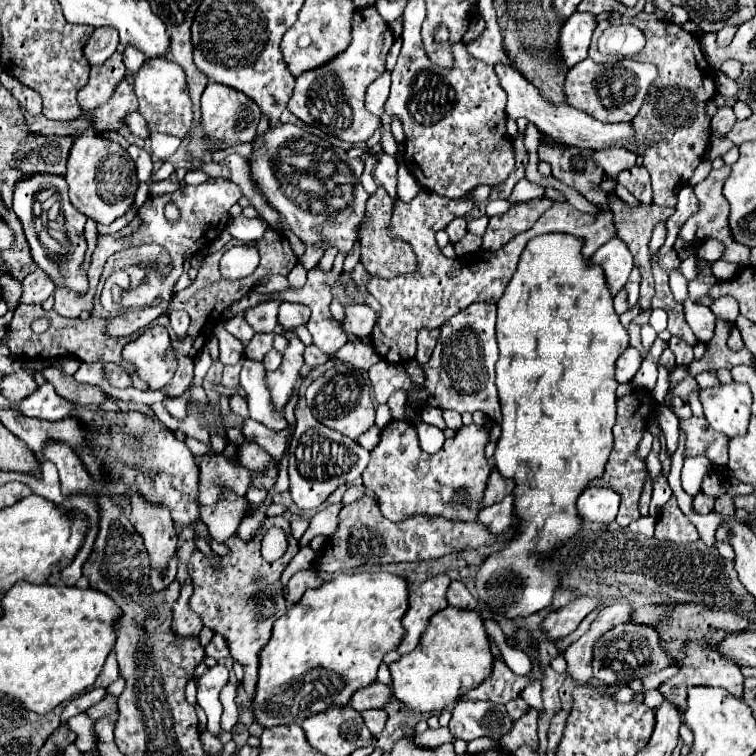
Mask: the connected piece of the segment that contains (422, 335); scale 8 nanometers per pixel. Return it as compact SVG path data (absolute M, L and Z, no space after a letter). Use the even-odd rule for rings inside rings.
M423 329L417 335L417 353L415 353L415 361L419 363L427 363L427 359L431 357L435 343L439 337L439 329Z

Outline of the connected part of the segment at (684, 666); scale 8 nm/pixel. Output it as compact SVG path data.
M677 603L675 607L639 607L631 613L631 623L655 627L659 631L659 639L663 637L663 649L669 655L679 653L679 675L663 681L659 685L659 693L671 701L679 711L685 711L687 701L687 689L693 685L713 685L727 689L733 697L743 697L743 675L737 663L731 663L731 659L723 659L719 651L707 651L703 643L719 643L727 631L745 631L749 627L747 617L739 615L733 609L707 609L703 603Z

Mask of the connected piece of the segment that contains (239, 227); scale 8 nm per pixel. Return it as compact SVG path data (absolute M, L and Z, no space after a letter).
M245 215L233 217L231 223L227 223L227 231L231 233L233 239L245 241L245 243L255 243L263 237L263 233L267 231L267 223L263 219L247 219Z

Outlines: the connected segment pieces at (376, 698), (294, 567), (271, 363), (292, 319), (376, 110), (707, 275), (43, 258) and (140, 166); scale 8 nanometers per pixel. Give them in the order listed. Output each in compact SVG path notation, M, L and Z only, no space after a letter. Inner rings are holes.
M375 681L375 683L371 683L371 685L367 685L367 687L359 689L359 691L355 691L355 695L351 697L349 705L355 711L359 711L359 713L365 711L365 709L381 709L389 701L391 695L393 693L391 693L391 689L387 685Z
M305 545L305 547L301 547L301 549L299 549L299 553L293 557L293 561L287 565L287 569L285 569L285 571L283 571L283 575L281 575L283 587L287 585L287 581L289 581L289 579L291 579L291 577L293 577L297 571L311 567L313 559L315 559L315 551L311 549L311 545Z
M275 349L271 350L263 359L266 371L274 371L279 367L282 361L282 355Z
M283 303L279 307L279 315L277 315L277 323L281 327L299 327L305 325L309 321L309 309L305 305L299 303Z
M385 71L379 79L375 79L369 89L367 89L367 95L365 95L365 107L367 111L371 111L373 115L381 117L383 115L383 107L385 107L385 101L387 101L387 95L389 95L389 71Z
M699 259L697 267L699 267L697 277L695 277L693 281L689 281L689 297L691 297L693 301L697 301L699 297L707 295L709 289L711 289L711 285L715 285L715 277L713 277L713 273L711 273L711 265L709 265L707 261Z
M33 175L25 181L19 181L13 195L13 211L23 225L35 265L51 277L55 287L65 285L77 295L87 295L89 279L87 273L81 271L83 259L77 259L77 253L87 249L87 243L83 239L85 217L75 207L71 207L65 179L59 175ZM39 193L45 193L43 201L37 201Z
M129 145L127 153L131 155L133 163L137 165L137 177L139 177L139 181L147 183L149 177L151 177L151 155L145 149L137 147L137 145Z

